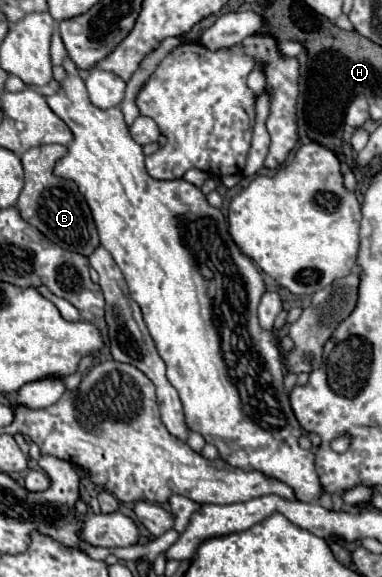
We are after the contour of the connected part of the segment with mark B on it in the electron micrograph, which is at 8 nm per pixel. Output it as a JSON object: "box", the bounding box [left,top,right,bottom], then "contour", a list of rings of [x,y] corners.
{"box":[16,145,100,257],"contour":[[[42,145],[42,147],[28,149],[20,157],[22,165],[24,165],[26,183],[18,197],[16,207],[20,209],[22,219],[28,221],[30,225],[34,225],[44,237],[48,237],[56,245],[62,245],[64,249],[90,257],[90,253],[94,253],[94,249],[100,247],[98,229],[94,225],[86,199],[78,191],[78,185],[74,185],[74,181],[70,181],[70,179],[54,175],[54,165],[64,155],[66,155],[64,145]]]}

